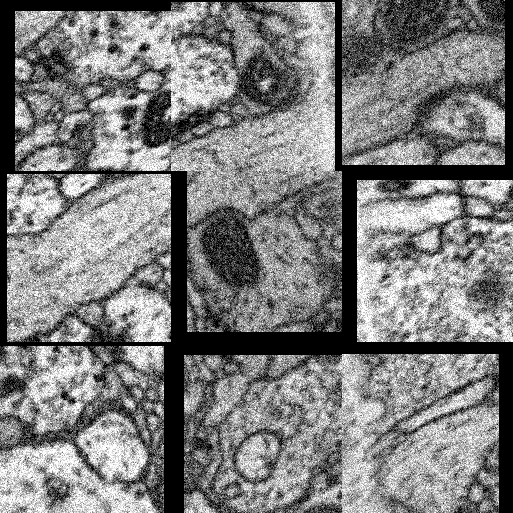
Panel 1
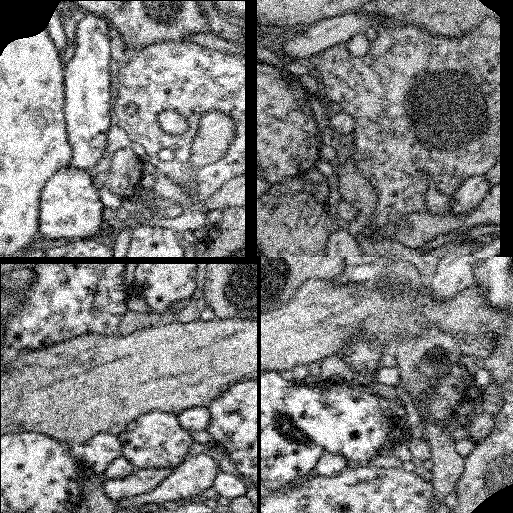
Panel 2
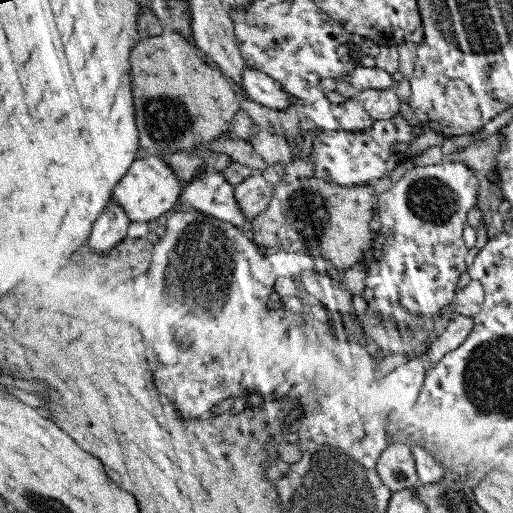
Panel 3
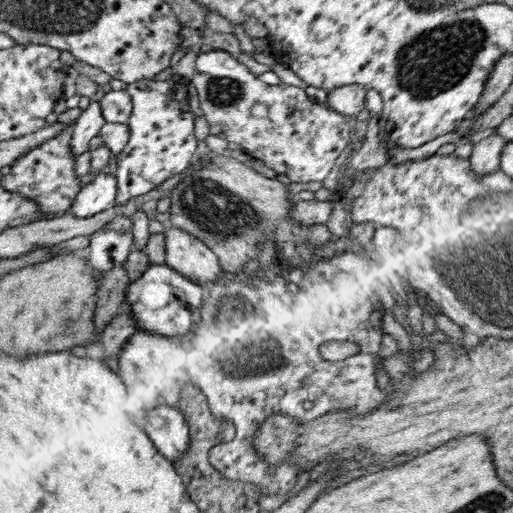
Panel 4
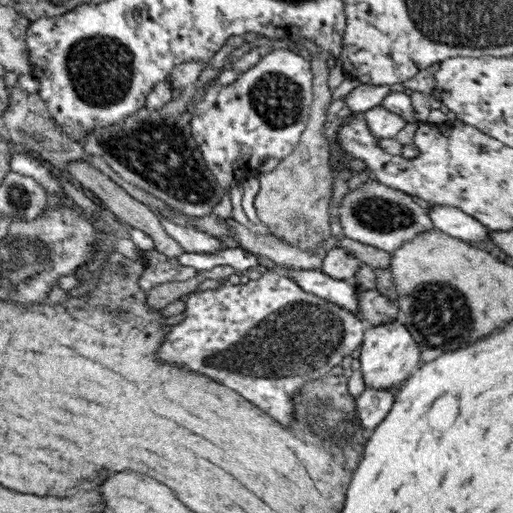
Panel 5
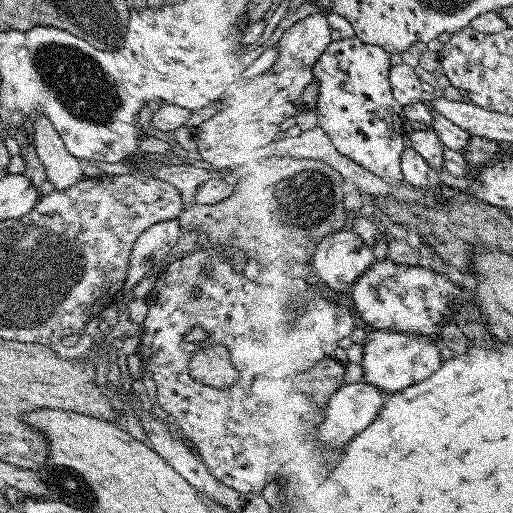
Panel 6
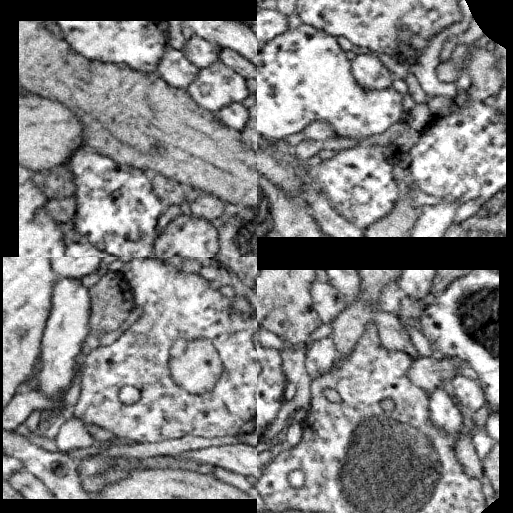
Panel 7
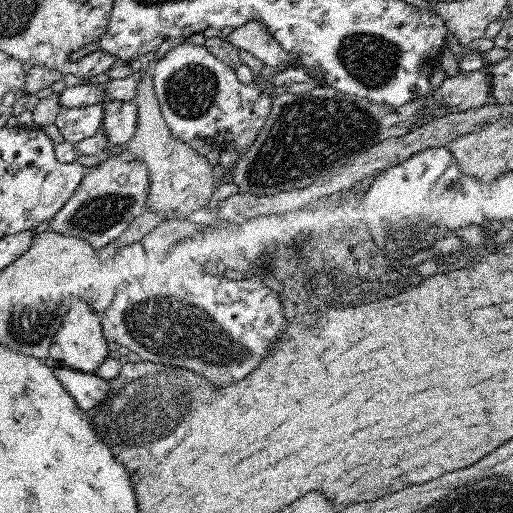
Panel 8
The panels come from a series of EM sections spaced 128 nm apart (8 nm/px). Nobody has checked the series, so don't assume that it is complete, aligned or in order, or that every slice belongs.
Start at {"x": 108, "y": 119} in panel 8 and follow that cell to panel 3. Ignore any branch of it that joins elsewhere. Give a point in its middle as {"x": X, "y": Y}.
{"x": 285, "y": 35}

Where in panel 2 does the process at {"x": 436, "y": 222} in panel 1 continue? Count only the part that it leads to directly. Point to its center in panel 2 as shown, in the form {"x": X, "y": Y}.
{"x": 470, "y": 193}

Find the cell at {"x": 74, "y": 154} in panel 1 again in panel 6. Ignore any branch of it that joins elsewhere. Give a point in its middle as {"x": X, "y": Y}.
{"x": 478, "y": 121}

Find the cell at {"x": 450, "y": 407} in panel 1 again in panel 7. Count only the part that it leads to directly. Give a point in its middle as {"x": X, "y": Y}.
{"x": 241, "y": 457}

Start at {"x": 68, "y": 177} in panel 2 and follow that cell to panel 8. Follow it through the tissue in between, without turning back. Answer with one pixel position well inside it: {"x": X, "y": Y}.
{"x": 79, "y": 344}

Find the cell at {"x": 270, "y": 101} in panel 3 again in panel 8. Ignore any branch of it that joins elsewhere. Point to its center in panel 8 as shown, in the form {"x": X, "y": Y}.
{"x": 1, "y": 254}

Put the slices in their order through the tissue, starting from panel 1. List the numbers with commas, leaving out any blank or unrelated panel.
1, 2, 7, 6, 4, 3, 5, 8

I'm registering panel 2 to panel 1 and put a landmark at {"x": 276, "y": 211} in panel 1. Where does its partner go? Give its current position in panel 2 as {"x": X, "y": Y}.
{"x": 331, "y": 266}

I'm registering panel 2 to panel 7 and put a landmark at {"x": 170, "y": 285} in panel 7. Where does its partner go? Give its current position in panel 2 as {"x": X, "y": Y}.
{"x": 176, "y": 200}

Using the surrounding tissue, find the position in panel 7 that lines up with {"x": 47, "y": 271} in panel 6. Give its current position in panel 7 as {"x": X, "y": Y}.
{"x": 374, "y": 443}

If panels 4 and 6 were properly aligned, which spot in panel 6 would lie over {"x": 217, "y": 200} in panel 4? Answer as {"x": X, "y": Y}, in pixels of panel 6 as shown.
{"x": 307, "y": 182}

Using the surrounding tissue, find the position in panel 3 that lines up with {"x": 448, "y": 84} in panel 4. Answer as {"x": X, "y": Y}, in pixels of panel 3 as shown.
{"x": 475, "y": 406}

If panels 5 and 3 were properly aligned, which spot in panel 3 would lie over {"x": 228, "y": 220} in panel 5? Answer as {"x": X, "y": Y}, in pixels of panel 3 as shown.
{"x": 341, "y": 290}

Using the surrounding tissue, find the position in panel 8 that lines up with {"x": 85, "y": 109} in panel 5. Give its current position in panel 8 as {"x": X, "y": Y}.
{"x": 383, "y": 99}

